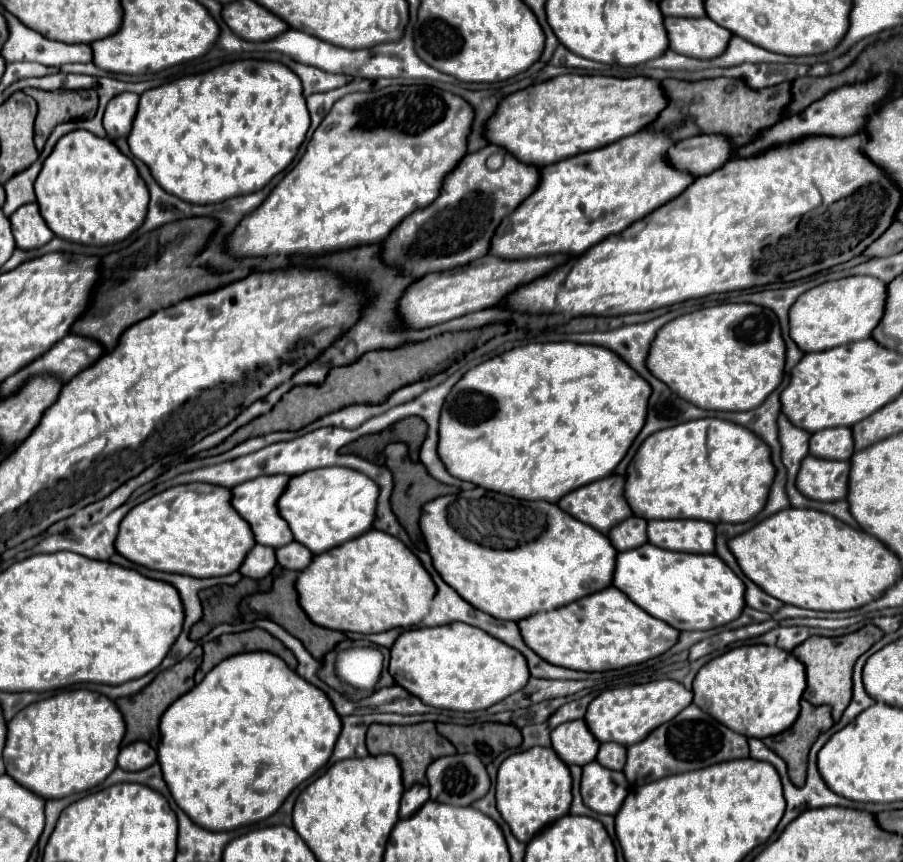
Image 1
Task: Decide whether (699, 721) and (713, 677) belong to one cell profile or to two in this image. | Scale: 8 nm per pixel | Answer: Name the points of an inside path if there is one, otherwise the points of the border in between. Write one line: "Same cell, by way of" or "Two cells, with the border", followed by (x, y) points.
Two cells, with the border (692, 703), (701, 708), (706, 714), (710, 714), (712, 718), (718, 720), (720, 724), (724, 724), (730, 730), (746, 736)

